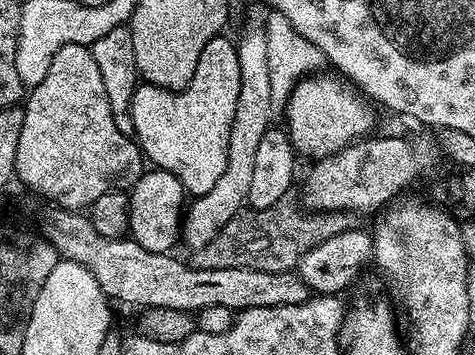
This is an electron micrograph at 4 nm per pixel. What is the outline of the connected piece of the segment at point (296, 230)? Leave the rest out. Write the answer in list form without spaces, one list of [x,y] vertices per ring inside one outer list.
[[[290,192],[270,208],[245,208],[236,213],[230,224],[226,224],[226,228],[222,228],[222,232],[218,232],[218,236],[206,244],[206,248],[195,251],[194,265],[197,270],[254,268],[262,272],[295,271],[310,248],[330,240],[330,236],[338,236],[338,232],[357,229],[361,222],[361,215],[353,214],[351,210],[309,212],[301,199],[297,195],[295,198],[295,193]]]

